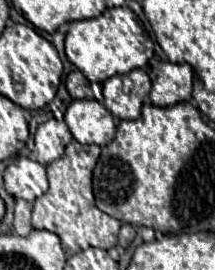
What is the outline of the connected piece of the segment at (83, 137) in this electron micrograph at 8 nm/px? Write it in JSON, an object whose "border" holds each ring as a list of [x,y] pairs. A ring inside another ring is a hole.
{"border":[[[73,100],[65,112],[65,122],[79,144],[107,146],[115,138],[115,118],[97,100]]]}

